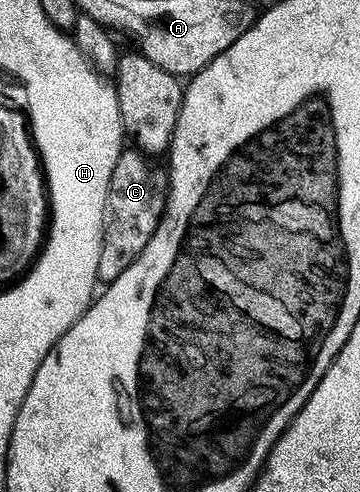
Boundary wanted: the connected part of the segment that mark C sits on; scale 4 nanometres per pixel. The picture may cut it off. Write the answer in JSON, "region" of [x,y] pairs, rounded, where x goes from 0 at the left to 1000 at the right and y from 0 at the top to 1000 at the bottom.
{"region":[[[347,301],[317,331],[300,382],[300,431],[289,459],[289,492],[272,518],[269,565],[297,575],[328,567],[361,535],[417,494],[428,470],[456,433],[461,415],[461,368],[411,337],[414,321],[375,301]]]}

